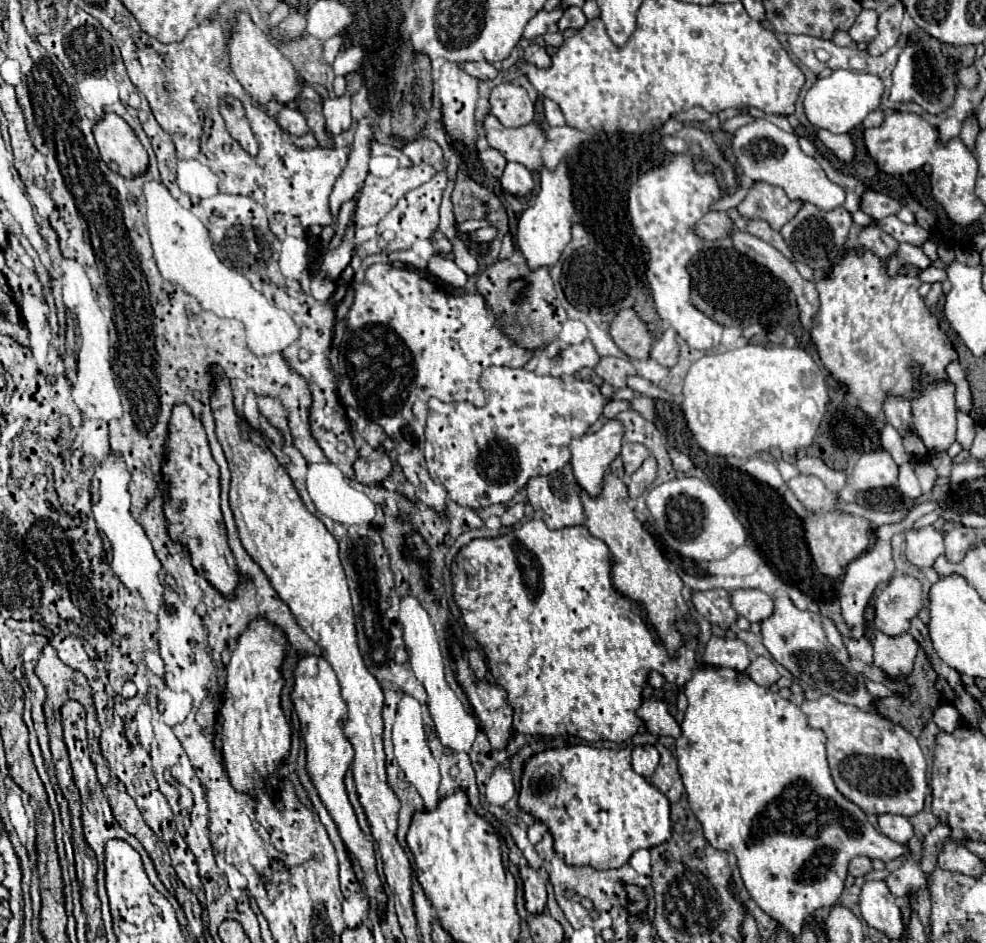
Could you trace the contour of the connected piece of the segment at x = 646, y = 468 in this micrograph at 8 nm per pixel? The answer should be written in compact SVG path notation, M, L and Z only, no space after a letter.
M648 456L642 466L628 478L626 486L630 490L630 498L638 498L656 478L656 470L658 470L658 464L656 464L656 458L654 456Z

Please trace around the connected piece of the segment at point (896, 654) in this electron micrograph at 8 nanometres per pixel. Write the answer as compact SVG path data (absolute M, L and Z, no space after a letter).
M878 632L874 640L874 664L888 678L904 680L914 668L916 650L918 650L918 644L910 634L890 638Z

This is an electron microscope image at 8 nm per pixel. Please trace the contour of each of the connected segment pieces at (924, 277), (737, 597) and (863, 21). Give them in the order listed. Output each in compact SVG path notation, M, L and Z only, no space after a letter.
M930 266L930 268L926 268L926 270L920 272L920 280L922 280L922 282L930 282L930 284L934 284L934 282L944 282L944 280L946 280L946 272L944 272L942 268Z
M734 590L732 608L750 622L762 622L774 612L774 600L762 590Z
M862 10L856 18L856 22L852 24L850 28L850 36L854 42L872 42L878 34L878 28L876 28L876 22L878 22L878 14L876 10Z

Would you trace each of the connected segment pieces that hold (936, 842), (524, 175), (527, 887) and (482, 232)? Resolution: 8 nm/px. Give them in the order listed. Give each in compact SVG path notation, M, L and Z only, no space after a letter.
M938 824L924 840L924 850L922 850L922 860L920 866L924 872L932 872L936 868L936 856L940 852L940 846L950 838L950 828L946 824Z
M514 162L506 164L506 172L502 174L500 184L506 192L510 192L512 196L520 200L528 198L536 186L532 174L526 168L522 168L522 164L514 164Z
M520 866L520 876L524 882L524 898L526 898L526 910L530 914L540 914L546 910L546 886L532 870L530 866Z
M486 226L486 228L480 228L480 230L474 230L468 240L474 242L474 244L482 244L482 242L492 242L492 238L496 236L496 230L492 226Z

